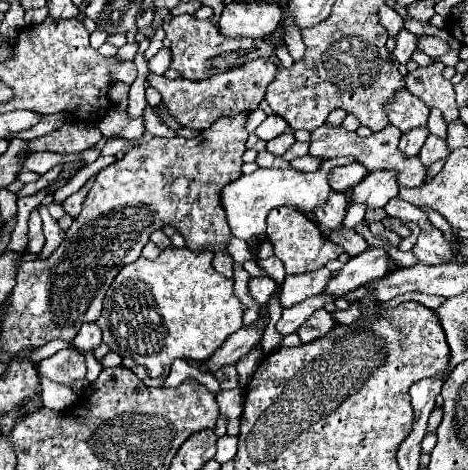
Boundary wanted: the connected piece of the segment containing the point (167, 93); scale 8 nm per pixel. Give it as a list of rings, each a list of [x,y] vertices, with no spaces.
[[[254,60],[250,64],[244,64],[242,68],[234,68],[234,72],[212,76],[210,80],[200,80],[200,82],[192,82],[184,78],[168,80],[164,76],[148,72],[146,82],[162,94],[162,106],[166,108],[166,114],[170,114],[180,126],[188,126],[192,130],[206,130],[218,118],[256,110],[266,96],[268,84],[276,76],[276,68],[278,66],[274,62]]]

